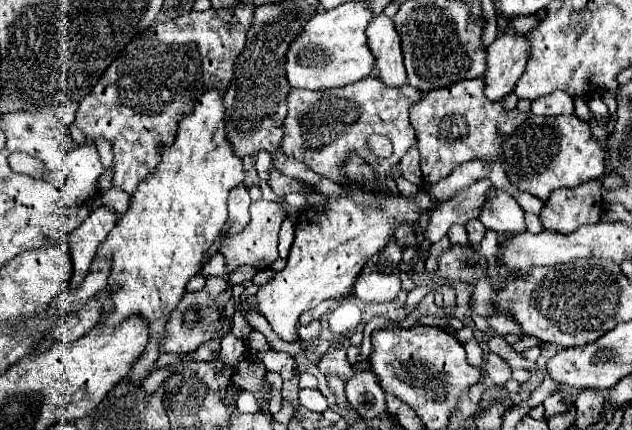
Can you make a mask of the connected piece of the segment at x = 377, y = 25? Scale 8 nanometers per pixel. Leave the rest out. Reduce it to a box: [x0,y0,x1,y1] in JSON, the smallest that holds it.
[367,16,407,88]

